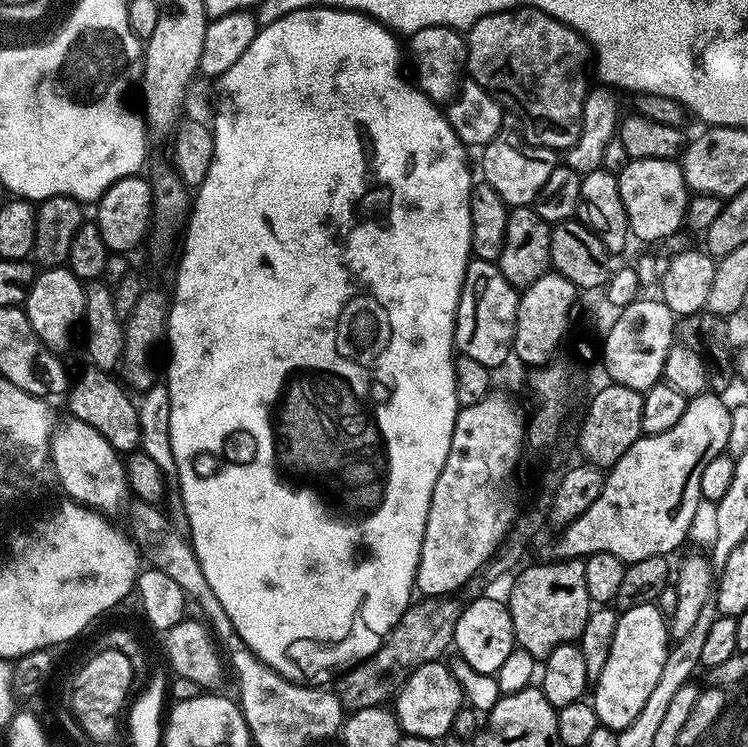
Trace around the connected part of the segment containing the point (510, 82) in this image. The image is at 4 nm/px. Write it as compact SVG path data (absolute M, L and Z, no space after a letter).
M514 8L510 12L495 12L489 16L484 16L477 24L467 29L466 43L468 46L466 72L471 83L482 86L482 90L491 94L505 113L512 115L513 112L514 115L520 116L521 122L524 123L522 131L527 139L531 140L533 144L553 150L567 150L574 146L574 142L578 142L578 138L582 134L582 110L590 87L590 81L588 81L588 72L590 76L590 49L587 40L579 32L576 32L573 28L567 28L563 22L537 8Z

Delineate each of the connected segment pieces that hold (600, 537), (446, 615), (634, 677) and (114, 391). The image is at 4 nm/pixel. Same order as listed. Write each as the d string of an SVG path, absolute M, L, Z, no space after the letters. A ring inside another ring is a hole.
M716 394L691 397L686 406L686 414L682 414L682 418L678 418L678 422L674 422L674 426L670 426L670 430L662 430L662 434L654 434L653 436L641 435L640 439L634 442L634 446L630 446L630 450L626 450L626 454L622 454L622 458L618 458L616 465L607 469L604 485L602 486L602 494L598 494L598 498L594 498L594 506L590 506L590 510L586 510L572 524L567 525L561 531L564 533L561 534L560 541L556 544L557 553L555 555L560 558L587 558L594 554L614 554L614 558L623 560L625 565L630 565L642 558L654 558L655 556L672 554L672 551L687 538L688 531L691 530L692 523L696 520L696 511L699 510L700 504L702 505L702 497L700 495L702 469L706 467L706 462L710 462L710 458L721 455L728 447L732 414L729 405L724 405L719 399L723 400Z
M453 594L417 599L408 605L395 628L379 641L376 653L341 671L340 681L334 685L334 691L345 713L387 705L408 681L410 674L418 670L418 666L440 660L443 652L453 647L454 630L464 609L460 598Z
M647 604L623 609L617 615L610 658L606 658L606 666L590 696L592 708L605 728L621 730L630 726L649 701L654 686L658 686L670 649L670 624L658 609L656 604Z
M85 368L85 372L77 380L75 377L71 381L66 393L67 411L86 422L86 426L94 426L94 430L98 430L98 434L102 434L102 438L110 442L114 451L121 454L137 451L140 448L139 414L137 405L131 400L133 397L115 375L103 372L100 368Z

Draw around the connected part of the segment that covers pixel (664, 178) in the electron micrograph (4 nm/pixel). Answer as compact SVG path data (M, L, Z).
M662 158L629 159L624 169L619 169L616 181L622 206L626 206L628 231L640 240L664 240L686 224L690 189L684 180L683 167L676 160Z

